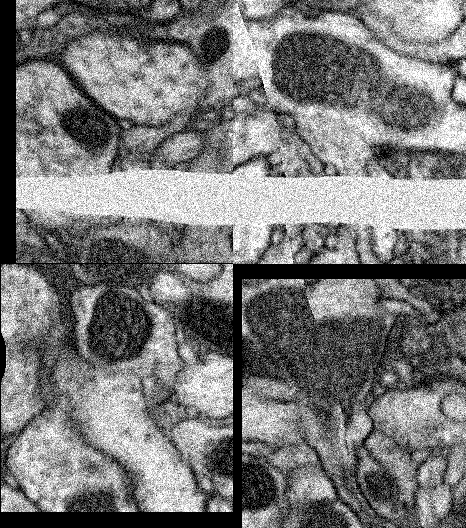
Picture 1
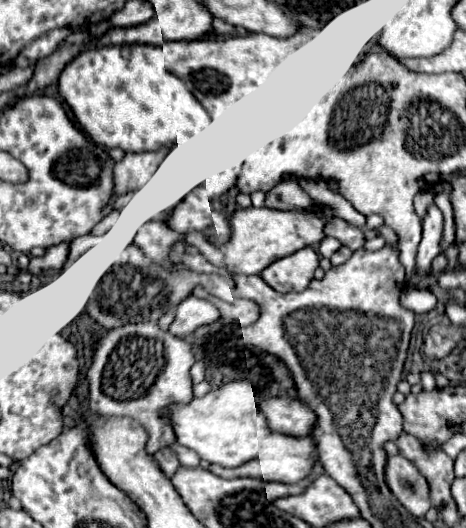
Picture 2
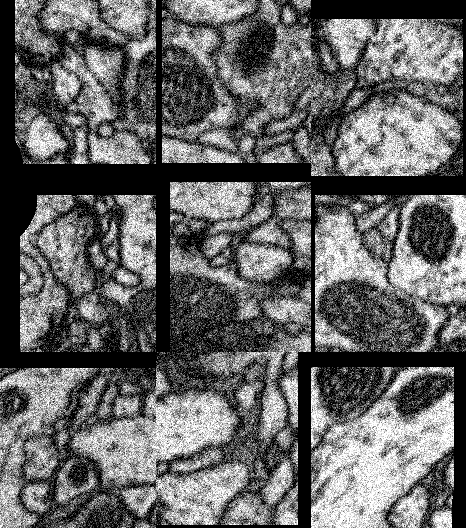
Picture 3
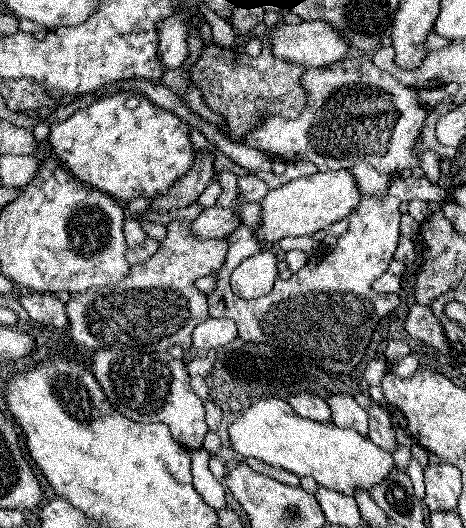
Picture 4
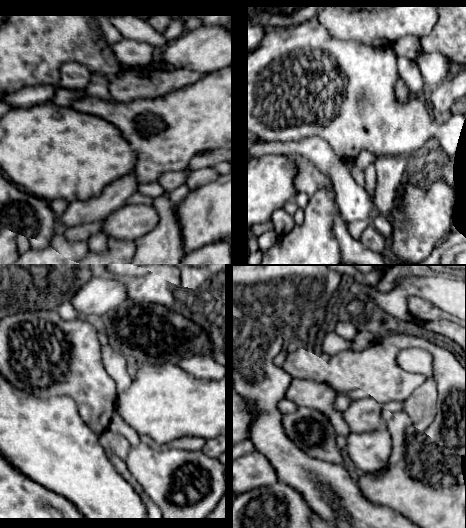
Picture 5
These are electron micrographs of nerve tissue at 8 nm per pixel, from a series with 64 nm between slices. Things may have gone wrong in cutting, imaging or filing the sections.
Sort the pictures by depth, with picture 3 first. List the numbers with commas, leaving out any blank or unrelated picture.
3, 4, 5, 1, 2

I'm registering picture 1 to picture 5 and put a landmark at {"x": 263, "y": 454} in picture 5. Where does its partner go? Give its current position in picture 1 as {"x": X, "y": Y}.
{"x": 327, "y": 467}

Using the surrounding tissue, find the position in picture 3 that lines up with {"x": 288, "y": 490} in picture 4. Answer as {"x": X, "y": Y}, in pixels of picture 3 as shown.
{"x": 180, "y": 480}

